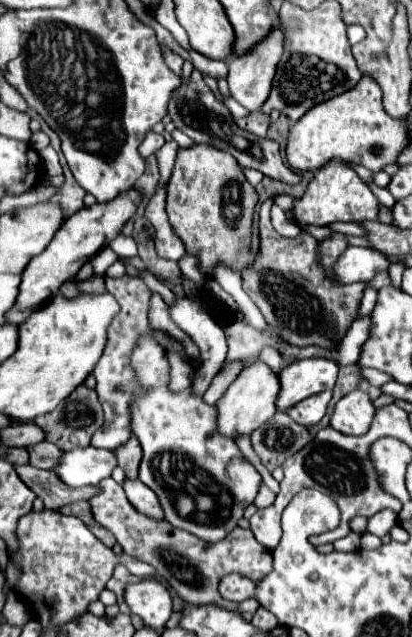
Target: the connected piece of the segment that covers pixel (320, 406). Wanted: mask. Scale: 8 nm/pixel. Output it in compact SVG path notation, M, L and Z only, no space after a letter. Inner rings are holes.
M331 391L317 393L313 397L307 397L305 401L293 405L287 409L287 415L293 417L299 425L317 425L323 415L327 413L327 405L331 401Z

